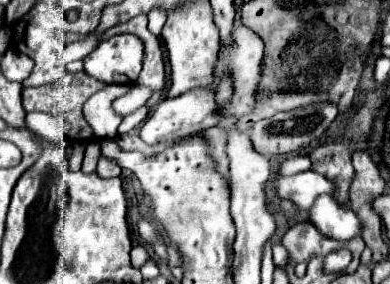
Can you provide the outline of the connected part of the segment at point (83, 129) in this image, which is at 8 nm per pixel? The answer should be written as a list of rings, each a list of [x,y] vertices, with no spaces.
[[[83,71],[81,73],[75,73],[75,75],[65,75],[59,83],[55,85],[43,85],[43,87],[25,87],[23,89],[23,107],[25,111],[49,111],[53,113],[53,117],[59,121],[61,125],[61,131],[63,135],[69,139],[69,141],[77,141],[77,143],[91,143],[91,141],[97,141],[95,133],[89,129],[87,121],[83,119],[83,103],[97,91],[103,89],[103,83],[95,81],[93,77],[87,77]]]

